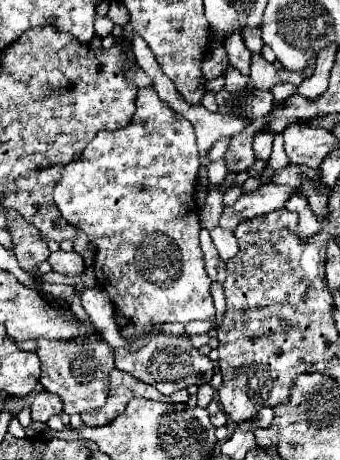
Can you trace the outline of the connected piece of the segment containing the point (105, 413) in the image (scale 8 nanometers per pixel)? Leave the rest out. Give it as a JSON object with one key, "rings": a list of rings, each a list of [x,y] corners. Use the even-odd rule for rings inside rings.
{"rings":[[[113,370],[109,374],[109,380],[111,380],[111,386],[109,386],[109,396],[107,396],[105,406],[95,412],[81,414],[81,420],[85,426],[105,426],[111,420],[115,420],[119,414],[125,412],[129,396],[147,398],[147,386],[139,380],[129,382],[129,374],[121,370]]]}

